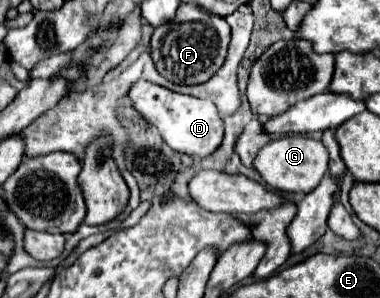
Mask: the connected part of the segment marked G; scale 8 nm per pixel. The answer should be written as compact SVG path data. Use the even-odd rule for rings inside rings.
M302 134L280 136L268 142L258 152L258 156L254 158L254 168L258 170L262 180L274 190L292 192L292 194L308 194L320 184L322 176L328 170L328 150L324 148L322 142L302 136Z

